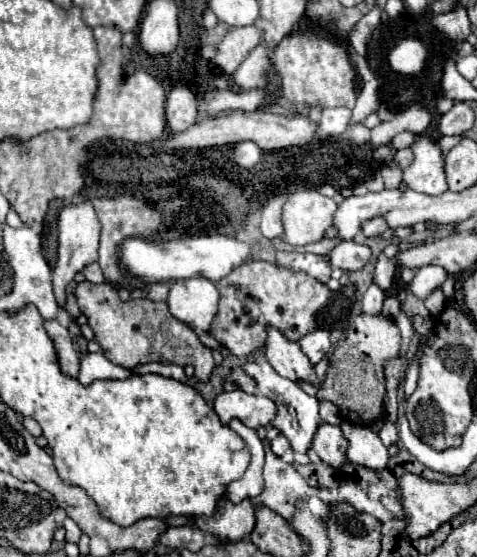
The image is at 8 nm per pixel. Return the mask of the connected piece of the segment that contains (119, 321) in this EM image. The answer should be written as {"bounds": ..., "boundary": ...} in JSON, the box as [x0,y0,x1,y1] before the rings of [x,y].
{"bounds":[76,281,214,383],"boundary":[[[82,281],[76,287],[76,299],[80,311],[86,315],[88,325],[94,331],[94,339],[100,343],[104,355],[124,367],[134,369],[140,363],[174,363],[174,365],[194,365],[196,379],[206,383],[214,371],[214,359],[208,347],[204,347],[198,335],[182,321],[174,319],[164,301],[150,301],[150,299],[132,299],[122,303],[118,293],[108,285],[94,285],[90,281]]]}

